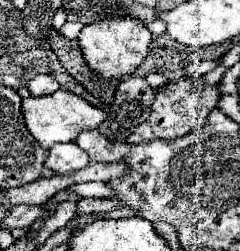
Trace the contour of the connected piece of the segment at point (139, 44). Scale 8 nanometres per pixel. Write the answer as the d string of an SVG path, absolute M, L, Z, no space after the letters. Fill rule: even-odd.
M119 16L119 18L107 18L107 20L87 24L79 32L77 40L79 40L79 46L83 50L87 64L95 72L99 72L105 78L121 78L133 72L147 56L151 32L141 20L135 20L135 16Z

